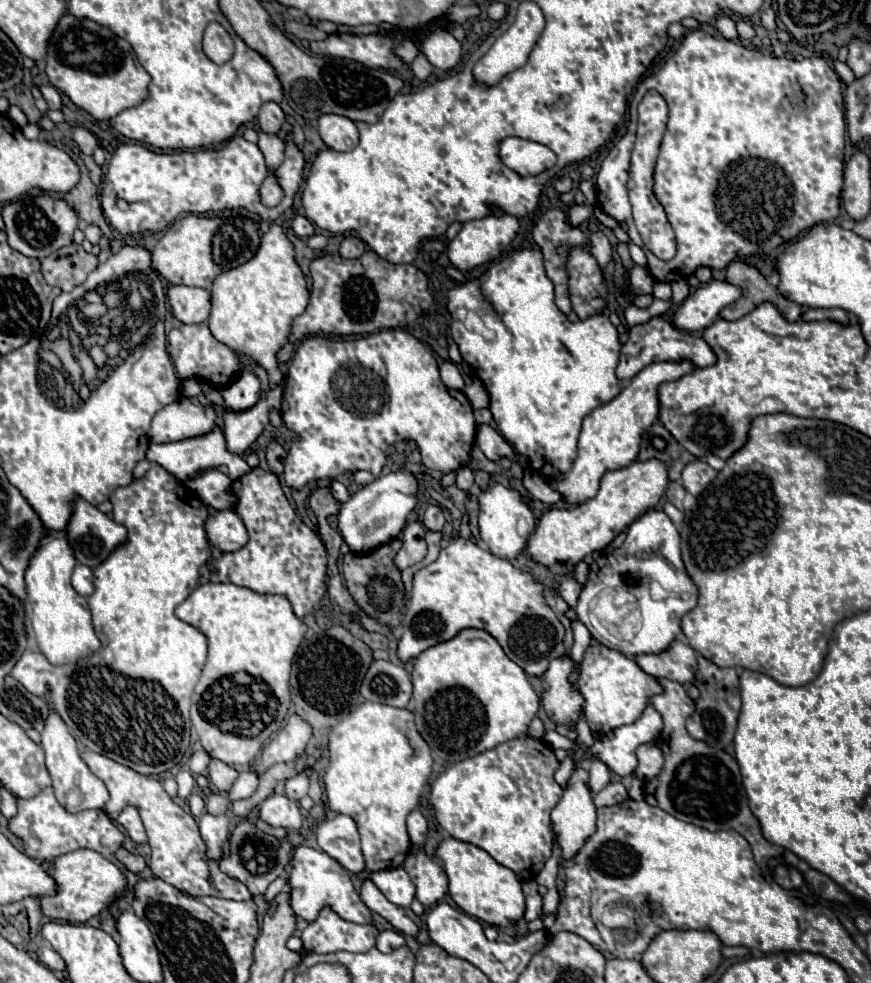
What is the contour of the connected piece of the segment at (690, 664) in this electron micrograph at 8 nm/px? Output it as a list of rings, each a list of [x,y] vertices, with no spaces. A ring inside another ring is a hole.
[[[675,640],[669,650],[661,654],[637,656],[637,664],[655,678],[675,680],[679,684],[691,684],[697,670],[695,650],[683,640]]]

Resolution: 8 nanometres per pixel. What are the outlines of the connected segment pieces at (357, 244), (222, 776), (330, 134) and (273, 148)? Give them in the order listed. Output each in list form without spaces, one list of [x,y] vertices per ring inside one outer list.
[[[345,236],[345,240],[339,246],[339,254],[343,258],[359,258],[365,252],[365,242],[357,236]]]
[[[211,760],[209,764],[209,780],[211,784],[221,792],[227,792],[233,786],[233,774],[237,774],[237,770],[233,766],[227,766],[221,760]]]
[[[323,114],[319,116],[319,136],[323,142],[339,152],[353,150],[359,144],[359,132],[353,120],[347,116],[337,116],[337,114]]]
[[[259,132],[259,142],[257,144],[259,144],[269,168],[277,168],[283,162],[283,158],[285,158],[285,142],[279,136],[269,136],[269,134]]]

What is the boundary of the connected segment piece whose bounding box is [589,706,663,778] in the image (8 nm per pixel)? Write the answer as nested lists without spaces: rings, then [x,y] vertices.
[[[647,706],[637,722],[615,728],[613,736],[605,736],[605,740],[595,740],[589,754],[607,764],[617,776],[631,776],[637,768],[635,748],[643,742],[653,742],[661,734],[661,728],[663,720],[659,712],[653,706]]]

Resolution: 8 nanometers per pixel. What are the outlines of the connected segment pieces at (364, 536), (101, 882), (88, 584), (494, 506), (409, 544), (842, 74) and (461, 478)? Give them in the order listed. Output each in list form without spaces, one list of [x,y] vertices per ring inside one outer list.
[[[399,470],[399,472],[389,472],[385,476],[379,476],[371,484],[355,492],[351,500],[341,506],[337,518],[339,532],[343,540],[349,544],[349,548],[361,554],[397,538],[407,520],[407,514],[417,504],[417,488],[419,488],[417,478],[409,472]]]
[[[79,848],[75,852],[59,856],[53,862],[51,876],[55,878],[59,892],[55,896],[41,896],[43,914],[53,920],[67,920],[71,924],[87,922],[89,918],[107,910],[115,900],[123,898],[127,890],[127,880],[119,866],[89,848]]]
[[[77,564],[75,566],[75,572],[73,572],[73,578],[71,578],[71,584],[73,588],[81,594],[81,596],[89,596],[93,592],[93,572],[89,566],[83,566],[83,564]]]
[[[495,482],[479,494],[479,530],[481,530],[481,540],[495,556],[513,560],[523,552],[527,538],[535,530],[535,516],[517,490],[505,488],[503,484]]]
[[[409,522],[401,534],[401,550],[395,556],[395,564],[399,570],[405,570],[411,564],[417,564],[427,554],[425,544],[425,528],[421,522]]]
[[[835,62],[833,68],[835,68],[835,72],[837,72],[837,76],[839,76],[839,80],[841,80],[843,84],[851,84],[851,82],[855,80],[851,68],[849,68],[845,62]]]
[[[463,468],[457,472],[457,488],[469,490],[473,486],[473,472],[469,468]]]

